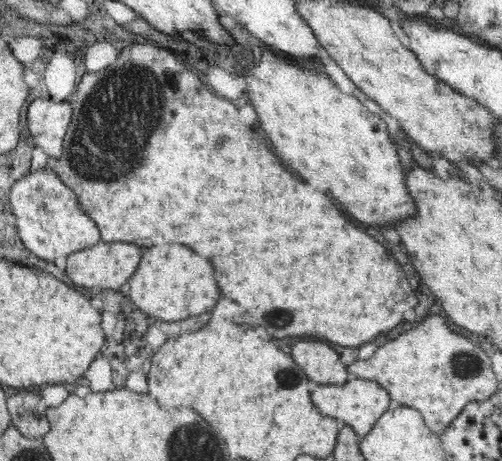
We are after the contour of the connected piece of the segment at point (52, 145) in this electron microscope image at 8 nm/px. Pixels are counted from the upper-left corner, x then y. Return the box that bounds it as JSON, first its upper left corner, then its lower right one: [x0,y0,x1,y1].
[27,97,73,158]

